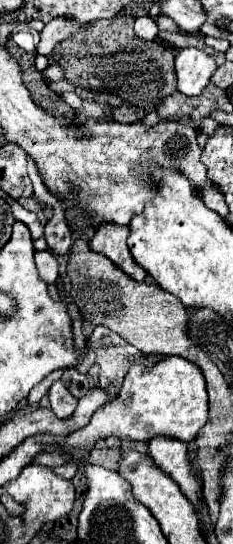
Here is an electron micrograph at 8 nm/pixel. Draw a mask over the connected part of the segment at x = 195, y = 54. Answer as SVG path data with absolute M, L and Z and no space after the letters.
M189 47L181 49L175 57L175 73L177 73L177 89L187 95L199 95L209 83L213 71L217 69L215 59L201 49Z

